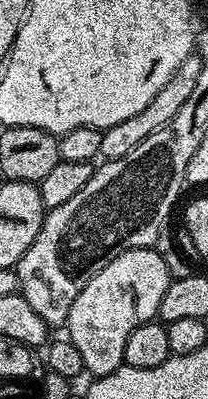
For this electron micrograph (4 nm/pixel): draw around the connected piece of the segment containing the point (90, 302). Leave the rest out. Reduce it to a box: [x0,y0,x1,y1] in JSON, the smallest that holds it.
[67,247,171,378]

